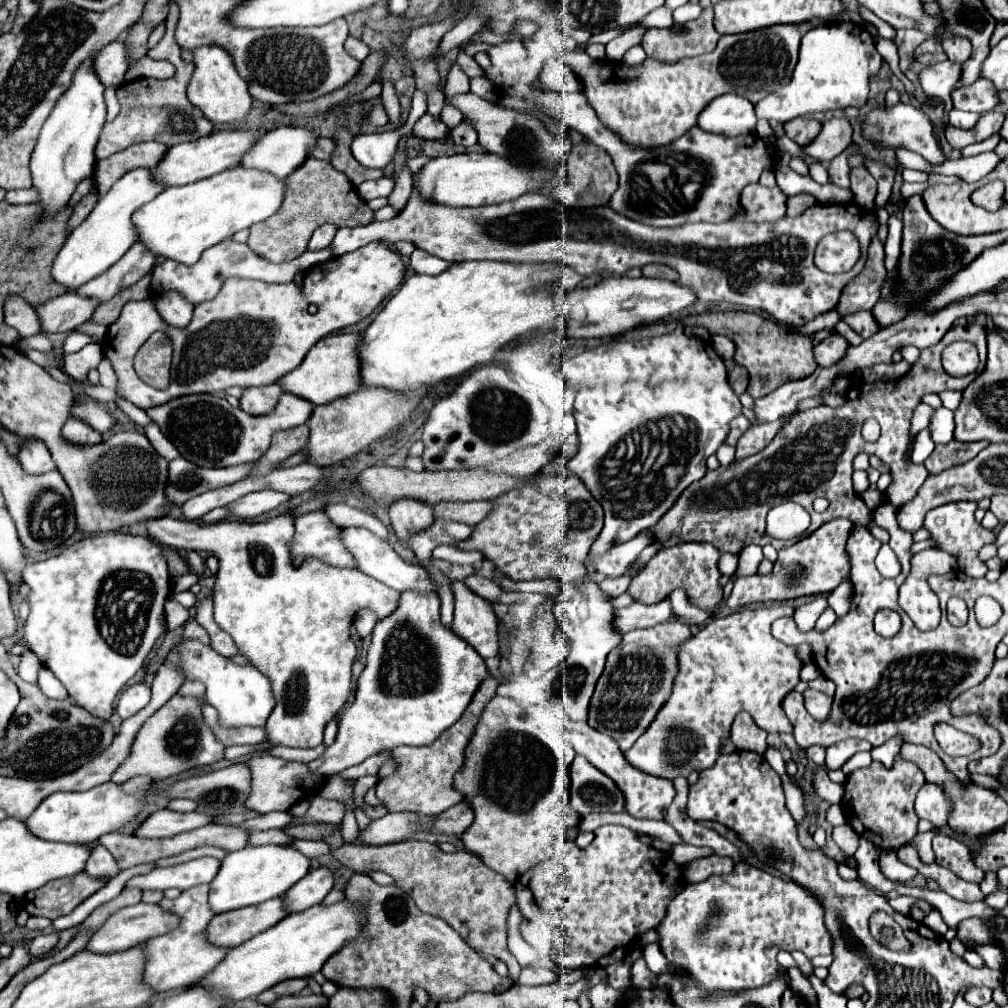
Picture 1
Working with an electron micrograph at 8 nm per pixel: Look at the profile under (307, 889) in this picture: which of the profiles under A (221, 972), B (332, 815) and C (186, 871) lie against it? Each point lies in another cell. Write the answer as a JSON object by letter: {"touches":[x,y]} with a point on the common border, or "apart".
{"A":{"touches":[305,909]},"B":"apart","C":"apart"}

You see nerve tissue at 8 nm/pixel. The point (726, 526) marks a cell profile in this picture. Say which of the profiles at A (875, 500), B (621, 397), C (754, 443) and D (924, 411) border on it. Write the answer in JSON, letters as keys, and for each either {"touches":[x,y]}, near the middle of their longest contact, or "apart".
{"A":{"touches":[864,503]},"B":{"touches":[676,500]},"C":{"touches":[763,447]},"D":{"touches":[910,420]}}

